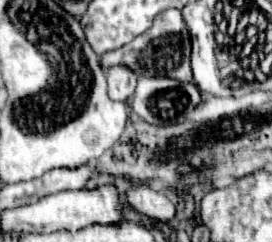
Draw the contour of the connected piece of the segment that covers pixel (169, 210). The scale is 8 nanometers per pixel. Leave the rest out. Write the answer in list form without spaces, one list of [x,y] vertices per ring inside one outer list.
[[[146,184],[132,186],[132,190],[126,192],[126,202],[132,208],[136,208],[138,212],[146,214],[148,218],[162,220],[162,222],[174,218],[174,212],[176,212],[174,204],[170,202],[170,198],[166,194],[160,194]]]

